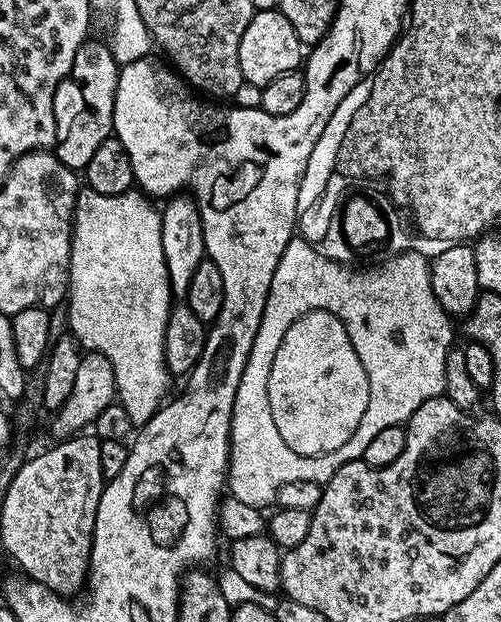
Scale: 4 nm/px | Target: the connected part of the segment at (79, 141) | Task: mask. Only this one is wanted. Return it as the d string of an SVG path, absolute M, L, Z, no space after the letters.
M87 39L75 55L71 81L77 84L81 92L81 101L85 105L74 113L68 113L63 107L57 109L57 144L55 152L65 166L74 171L84 171L91 163L91 155L113 133L113 112L115 111L115 91L119 66L104 40Z

